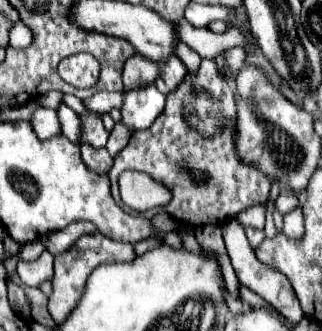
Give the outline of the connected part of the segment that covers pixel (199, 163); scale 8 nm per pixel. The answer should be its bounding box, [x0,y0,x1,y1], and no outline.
[108,59,270,227]

